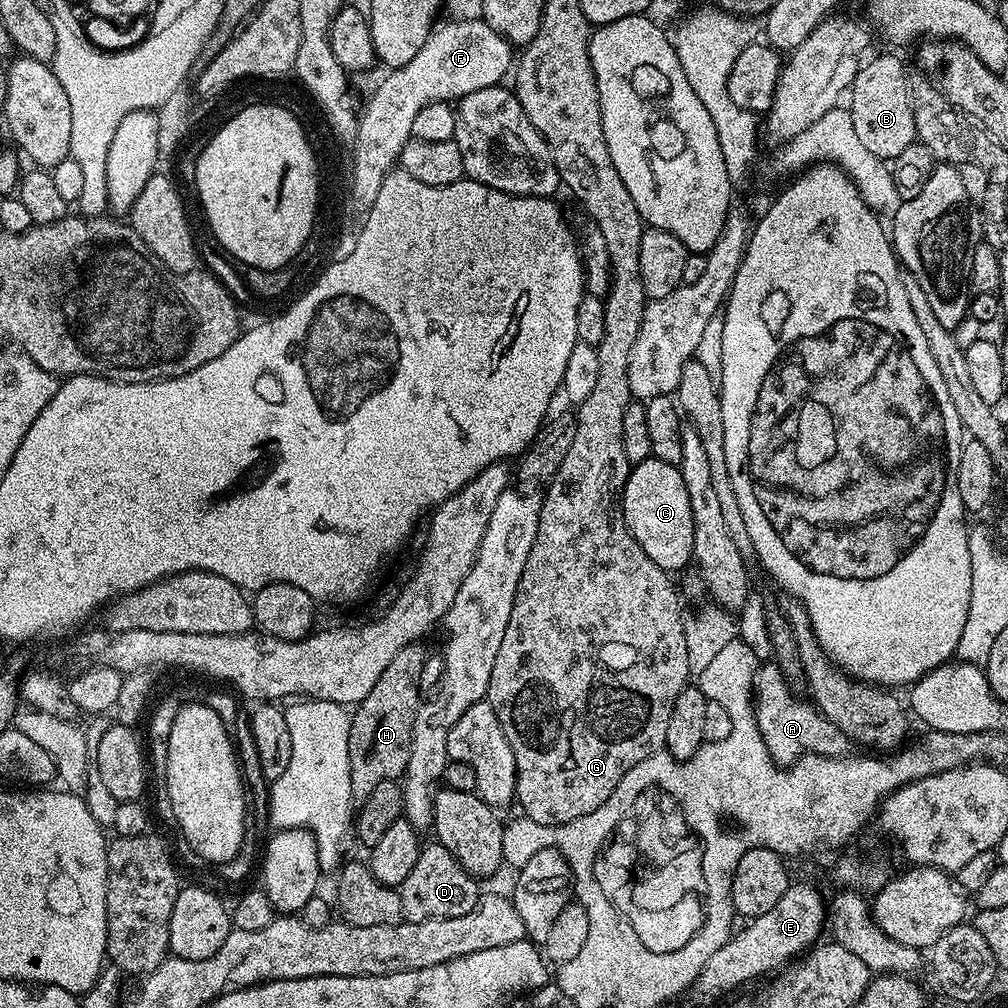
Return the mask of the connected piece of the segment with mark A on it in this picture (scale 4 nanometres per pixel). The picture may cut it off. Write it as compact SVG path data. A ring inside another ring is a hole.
M764 662L756 669L754 685L754 707L758 730L766 742L766 750L772 755L775 764L791 766L801 756L843 756L849 751L850 741L834 722L822 715L815 704L803 695L795 696L793 686L783 670L775 662Z

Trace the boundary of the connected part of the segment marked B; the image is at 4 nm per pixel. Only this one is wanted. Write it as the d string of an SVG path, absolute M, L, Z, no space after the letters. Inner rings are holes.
M876 56L873 60L865 59L856 69L856 77L852 80L850 97L850 111L854 118L854 134L879 160L891 162L906 150L906 146L917 143L916 131L914 130L914 116L910 110L910 98L908 89L910 87L909 77L904 77L904 64L896 56Z

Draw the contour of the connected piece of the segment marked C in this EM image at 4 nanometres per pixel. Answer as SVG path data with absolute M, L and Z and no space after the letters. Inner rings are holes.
M655 458L635 465L629 471L622 503L624 521L632 537L664 572L676 574L679 568L690 564L694 550L694 514L690 512L690 494L686 494L686 482L682 482L677 465Z

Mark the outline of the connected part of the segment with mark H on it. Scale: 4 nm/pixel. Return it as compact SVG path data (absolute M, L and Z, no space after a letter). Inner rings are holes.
M417 642L399 652L390 666L382 670L378 682L374 682L374 690L351 713L348 757L353 801L365 800L378 782L399 781L408 770L414 718L422 703L420 679L424 676L424 646Z

